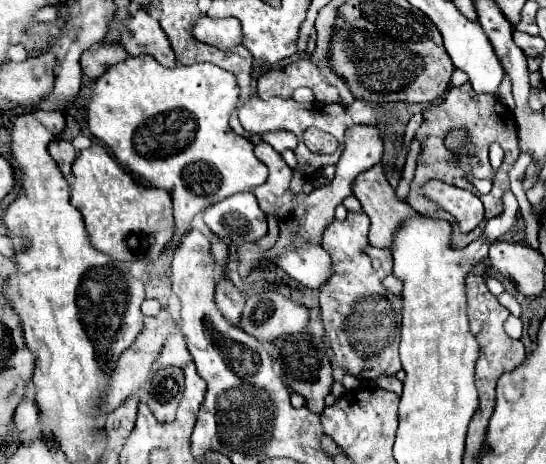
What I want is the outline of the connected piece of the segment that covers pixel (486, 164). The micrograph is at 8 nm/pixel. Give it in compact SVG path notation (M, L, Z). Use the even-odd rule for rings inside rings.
M464 83L460 87L452 87L446 97L440 103L434 103L430 107L424 109L424 123L420 125L416 137L422 143L422 151L418 155L418 167L414 173L414 181L410 185L410 195L408 195L408 203L414 207L416 203L422 203L422 187L426 181L438 179L468 191L474 191L480 201L484 203L484 217L486 221L500 215L504 211L502 205L502 195L506 191L510 191L510 183L508 183L508 173L514 167L520 149L518 149L518 141L516 141L516 123L512 117L512 111L502 105L496 97L492 95L484 95L484 93L476 93L470 83ZM454 127L466 127L468 129L468 145L462 147L458 153L452 153L450 149L446 149L444 145L444 137L450 129ZM492 143L500 143L504 149L504 161L500 165L500 169L492 169L490 161L488 161L488 147ZM468 155L468 157L466 157ZM466 175L472 175L476 179L490 179L492 181L492 191L488 195L478 193L478 189L474 189L472 183L464 181Z

